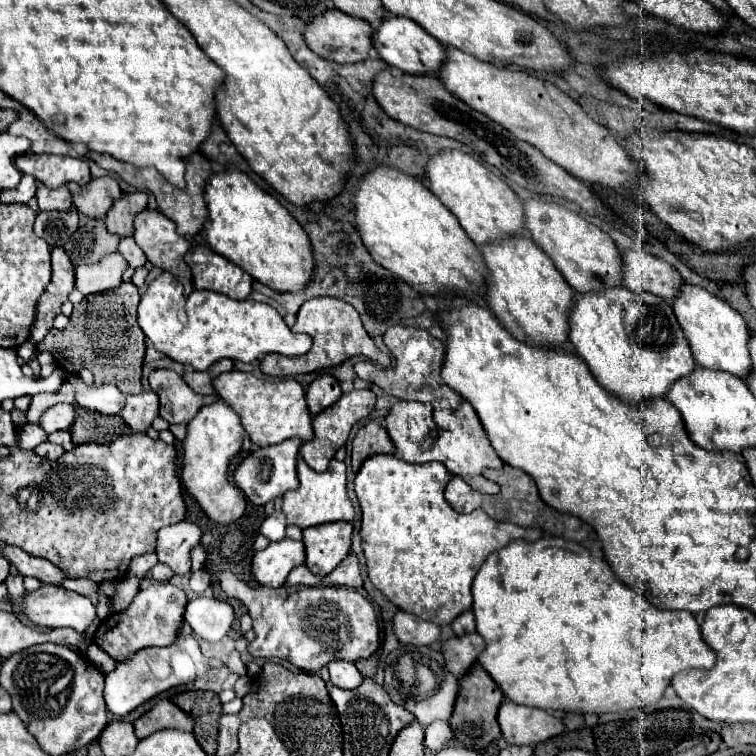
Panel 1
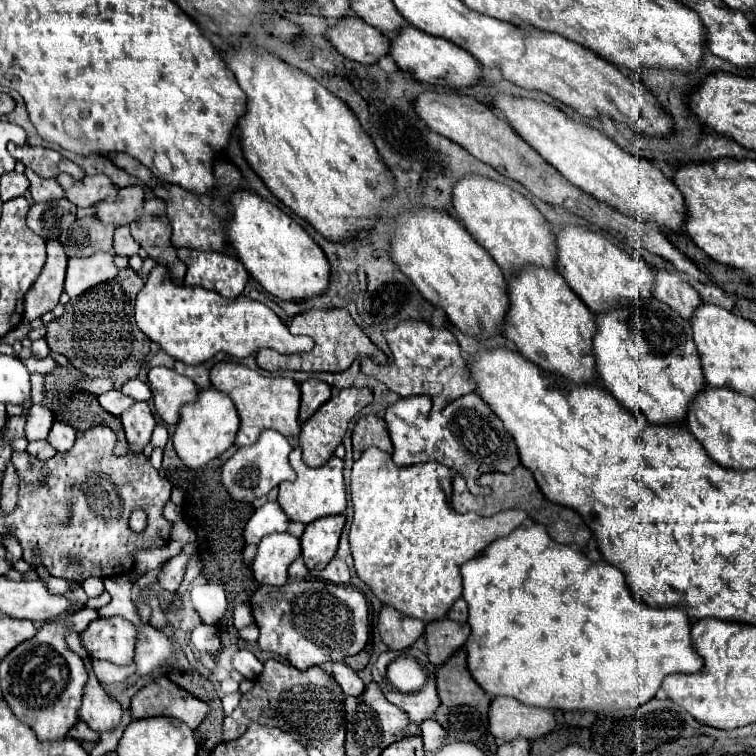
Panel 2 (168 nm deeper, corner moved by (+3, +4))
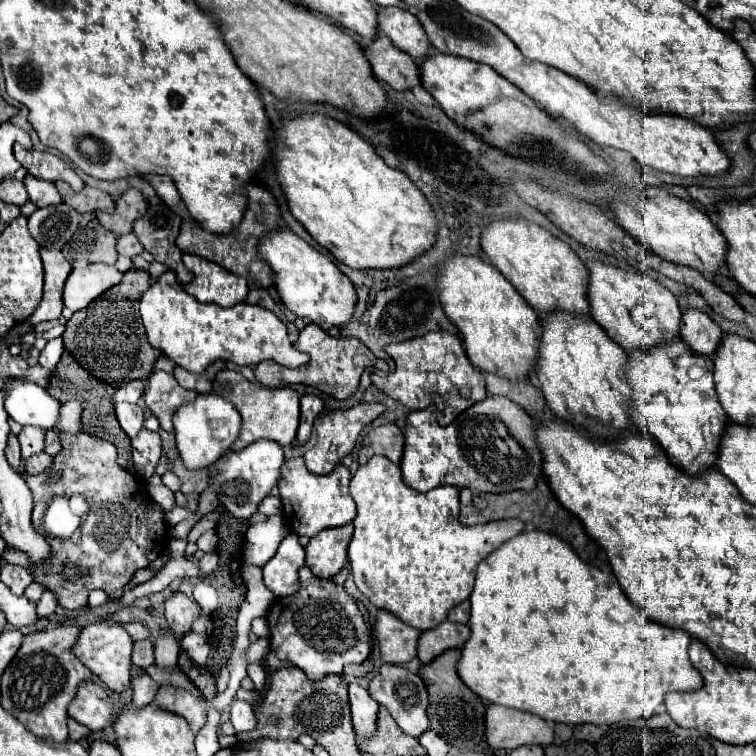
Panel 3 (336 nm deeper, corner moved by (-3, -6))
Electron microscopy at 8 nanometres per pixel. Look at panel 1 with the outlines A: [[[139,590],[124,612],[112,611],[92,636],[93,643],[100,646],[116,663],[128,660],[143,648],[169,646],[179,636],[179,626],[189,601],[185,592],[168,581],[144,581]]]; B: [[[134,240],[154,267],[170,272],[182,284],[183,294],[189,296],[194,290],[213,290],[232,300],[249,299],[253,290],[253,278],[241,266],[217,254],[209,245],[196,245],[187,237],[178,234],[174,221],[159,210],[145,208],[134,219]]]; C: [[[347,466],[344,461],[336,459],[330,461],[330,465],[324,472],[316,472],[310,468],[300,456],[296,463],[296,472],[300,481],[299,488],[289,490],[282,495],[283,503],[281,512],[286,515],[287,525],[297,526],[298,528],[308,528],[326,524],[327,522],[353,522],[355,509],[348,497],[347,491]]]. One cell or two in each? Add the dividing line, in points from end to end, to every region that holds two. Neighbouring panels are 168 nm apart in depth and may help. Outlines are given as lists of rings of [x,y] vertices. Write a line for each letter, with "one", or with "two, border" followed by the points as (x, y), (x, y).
A: one
B: two, border (192, 243), (183, 259), (190, 269), (191, 281), (194, 287)
C: one

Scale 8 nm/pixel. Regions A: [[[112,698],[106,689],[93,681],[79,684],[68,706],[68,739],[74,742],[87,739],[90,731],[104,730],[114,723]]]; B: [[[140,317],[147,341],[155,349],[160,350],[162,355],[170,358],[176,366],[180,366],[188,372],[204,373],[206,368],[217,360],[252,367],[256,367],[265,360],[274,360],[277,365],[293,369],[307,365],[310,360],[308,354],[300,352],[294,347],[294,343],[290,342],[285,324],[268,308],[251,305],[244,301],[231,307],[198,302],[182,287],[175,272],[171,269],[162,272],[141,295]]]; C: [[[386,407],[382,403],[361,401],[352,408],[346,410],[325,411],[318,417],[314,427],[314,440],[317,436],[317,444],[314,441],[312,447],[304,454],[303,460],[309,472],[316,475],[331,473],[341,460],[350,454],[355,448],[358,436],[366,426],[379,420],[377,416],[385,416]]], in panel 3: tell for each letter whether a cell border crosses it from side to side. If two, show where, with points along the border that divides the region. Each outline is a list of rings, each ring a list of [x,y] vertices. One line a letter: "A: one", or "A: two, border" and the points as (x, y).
A: two, border (69, 717), (73, 717), (90, 730)
B: one
C: one

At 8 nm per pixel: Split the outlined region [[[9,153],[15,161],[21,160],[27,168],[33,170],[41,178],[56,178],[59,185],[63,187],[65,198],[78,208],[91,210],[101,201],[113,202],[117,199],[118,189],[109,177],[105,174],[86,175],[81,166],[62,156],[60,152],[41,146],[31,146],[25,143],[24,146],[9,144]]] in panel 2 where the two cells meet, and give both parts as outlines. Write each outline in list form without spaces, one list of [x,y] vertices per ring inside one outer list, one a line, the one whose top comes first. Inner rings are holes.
[[[9,144],[9,153],[15,161],[21,160],[27,168],[33,170],[41,178],[57,178],[59,174],[66,173],[75,180],[83,180],[86,175],[81,166],[62,156],[60,152],[41,146],[24,146]]]
[[[61,173],[56,179],[63,187],[64,197],[81,209],[91,210],[101,201],[113,202],[117,199],[117,186],[105,174],[85,175],[83,180],[75,180]]]

